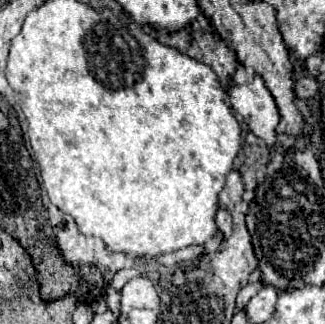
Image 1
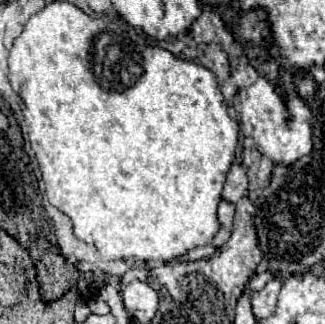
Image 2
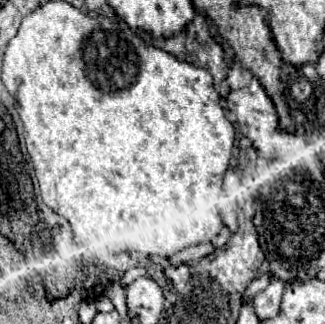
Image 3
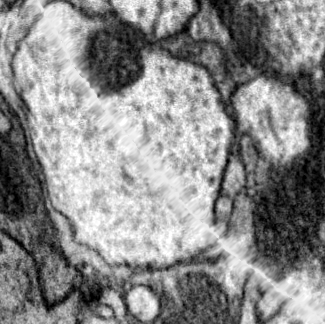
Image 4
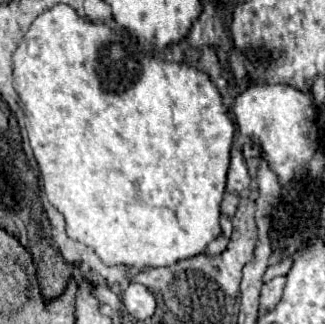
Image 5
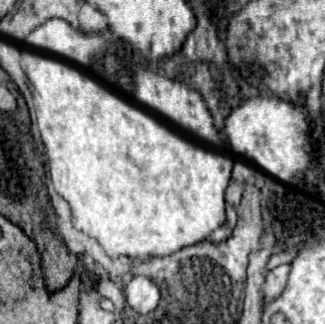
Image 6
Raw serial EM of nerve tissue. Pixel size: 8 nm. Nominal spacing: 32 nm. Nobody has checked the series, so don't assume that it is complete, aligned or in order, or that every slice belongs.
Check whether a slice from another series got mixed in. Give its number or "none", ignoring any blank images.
none

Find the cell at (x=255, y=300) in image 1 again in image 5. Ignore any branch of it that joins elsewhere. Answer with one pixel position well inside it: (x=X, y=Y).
(x=271, y=295)

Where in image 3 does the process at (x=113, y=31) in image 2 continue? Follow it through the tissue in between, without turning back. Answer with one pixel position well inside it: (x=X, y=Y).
(x=130, y=146)

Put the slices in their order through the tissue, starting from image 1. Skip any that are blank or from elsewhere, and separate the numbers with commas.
1, 3, 2, 4, 6, 5

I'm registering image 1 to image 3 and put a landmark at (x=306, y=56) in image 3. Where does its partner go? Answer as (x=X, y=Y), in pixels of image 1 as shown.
(x=311, y=54)

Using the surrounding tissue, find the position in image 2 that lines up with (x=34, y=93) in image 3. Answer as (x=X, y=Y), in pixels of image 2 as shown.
(x=39, y=91)

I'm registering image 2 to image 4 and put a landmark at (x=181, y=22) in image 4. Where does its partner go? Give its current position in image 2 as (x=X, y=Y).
(x=184, y=25)

